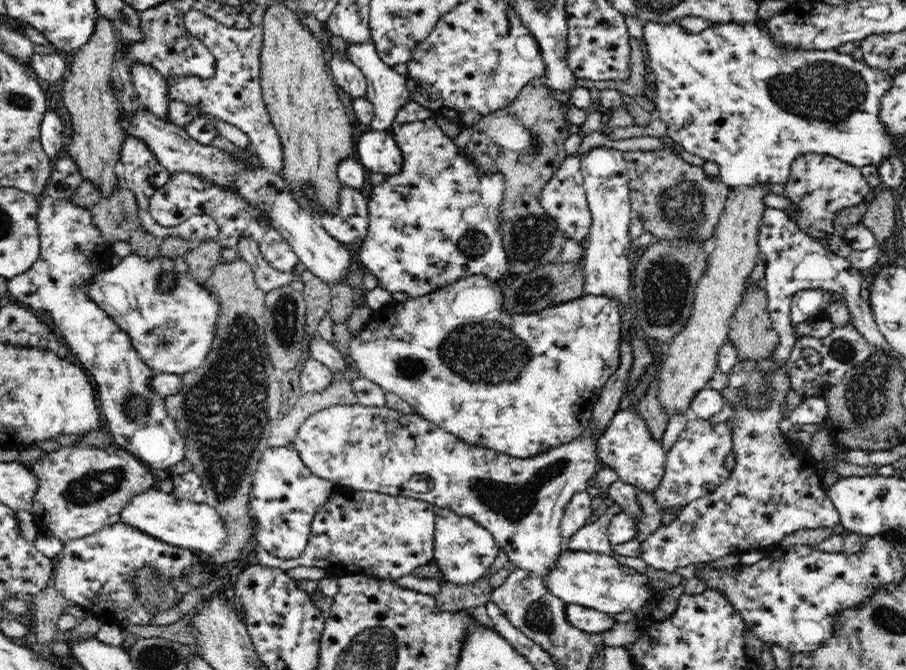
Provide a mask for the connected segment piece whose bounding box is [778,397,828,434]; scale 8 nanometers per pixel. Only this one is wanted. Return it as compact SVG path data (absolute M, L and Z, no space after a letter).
M808 397L802 399L794 410L789 412L789 415L780 420L779 428L783 434L792 432L792 426L795 424L820 424L824 423L828 417L828 407L824 397Z

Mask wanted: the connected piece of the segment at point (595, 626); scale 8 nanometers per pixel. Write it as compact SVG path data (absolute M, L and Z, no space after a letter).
M566 605L565 606L566 620L570 625L584 630L586 633L602 633L609 631L616 620L612 619L608 613L594 610L593 608L586 608L580 605Z

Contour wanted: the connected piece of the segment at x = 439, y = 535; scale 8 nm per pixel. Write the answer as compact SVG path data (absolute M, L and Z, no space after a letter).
M437 507L434 510L434 558L443 582L472 584L484 576L484 572L496 560L499 546L489 529L478 524L473 517L458 516L453 509Z

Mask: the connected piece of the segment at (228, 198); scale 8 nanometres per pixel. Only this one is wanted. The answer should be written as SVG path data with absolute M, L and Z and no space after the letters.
M172 173L167 184L158 188L149 202L149 212L152 219L165 228L178 226L196 214L206 214L218 224L220 241L220 262L232 263L239 256L238 241L240 237L250 237L258 242L259 251L264 260L272 268L288 274L294 272L296 266L301 266L298 255L282 238L281 233L270 225L270 218L262 213L262 209L254 209L254 205L242 198L237 190L230 186L216 186L214 181L194 177L190 173Z

